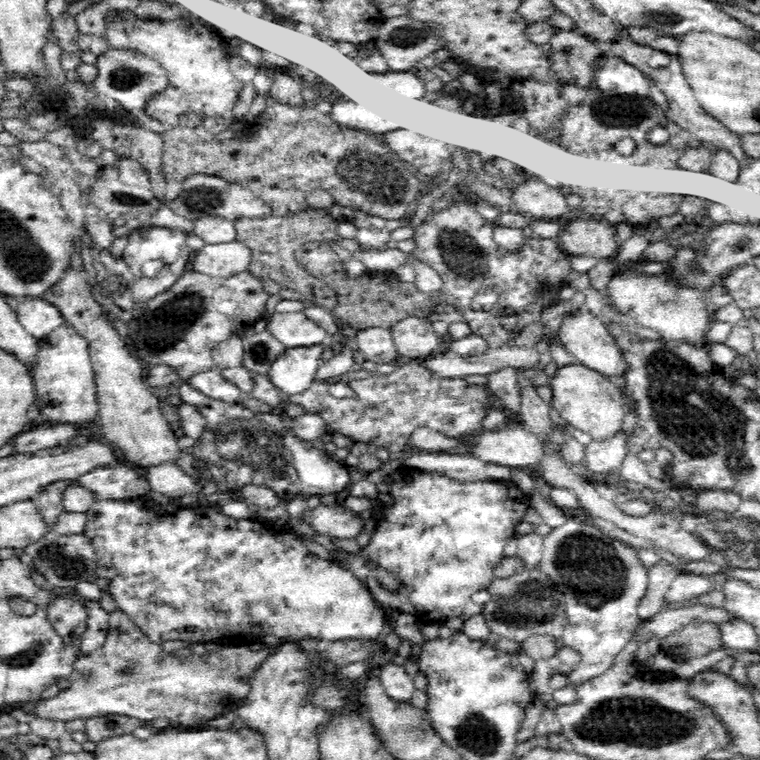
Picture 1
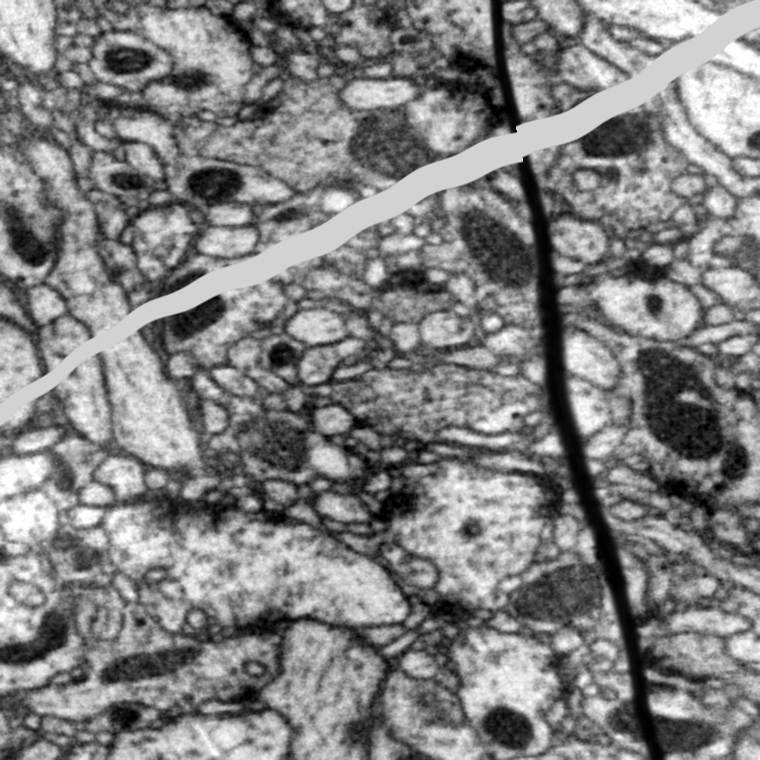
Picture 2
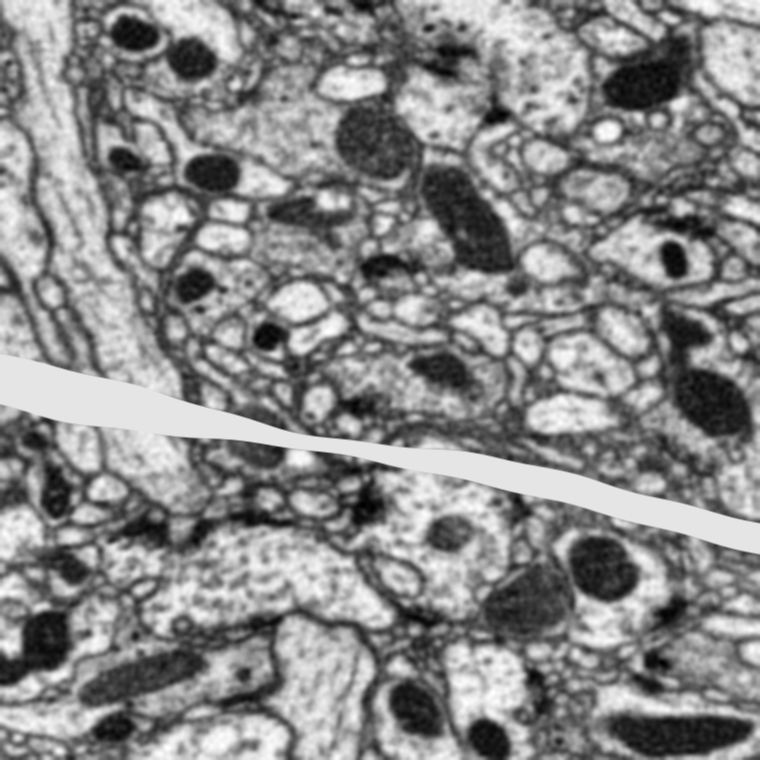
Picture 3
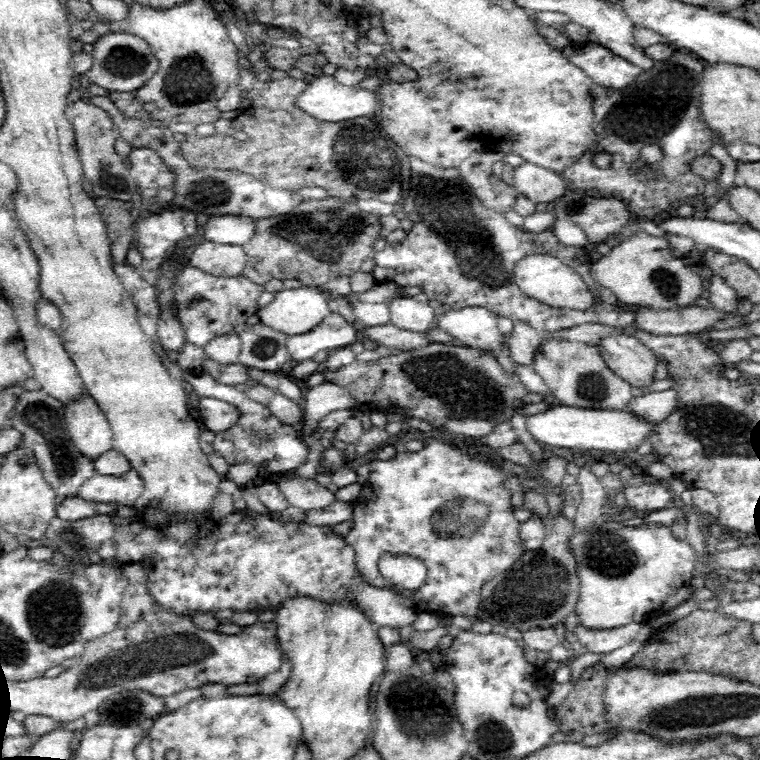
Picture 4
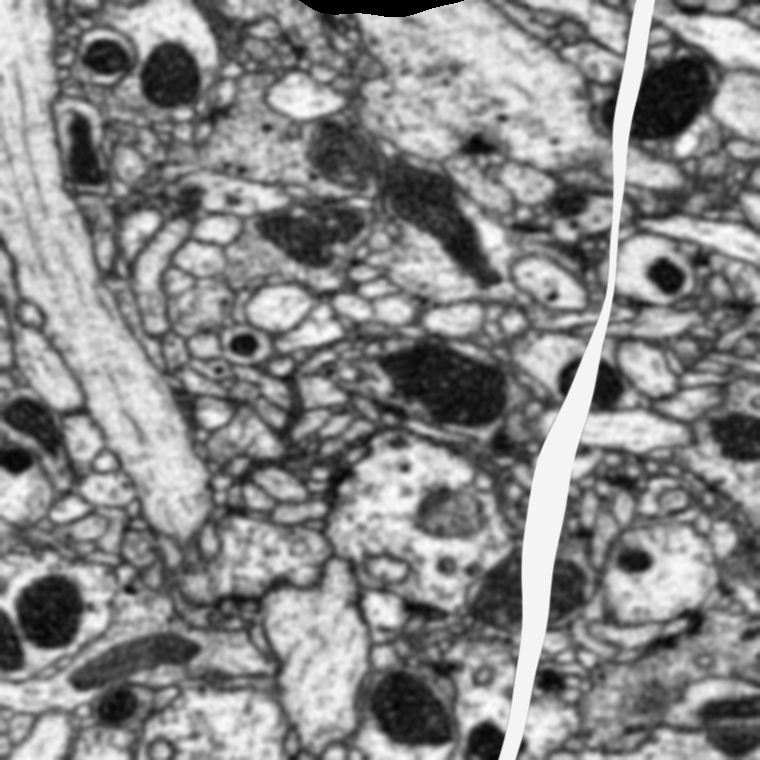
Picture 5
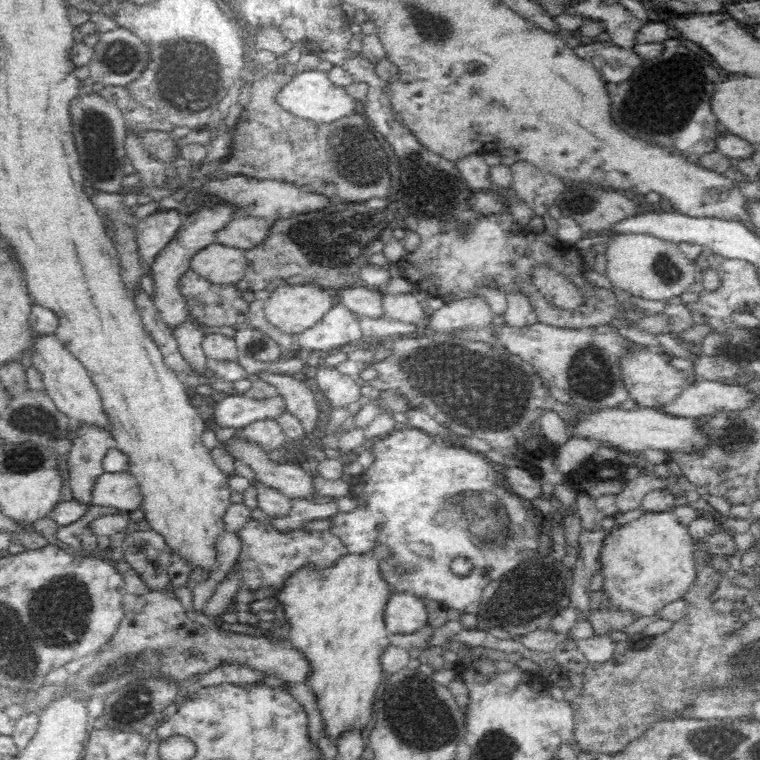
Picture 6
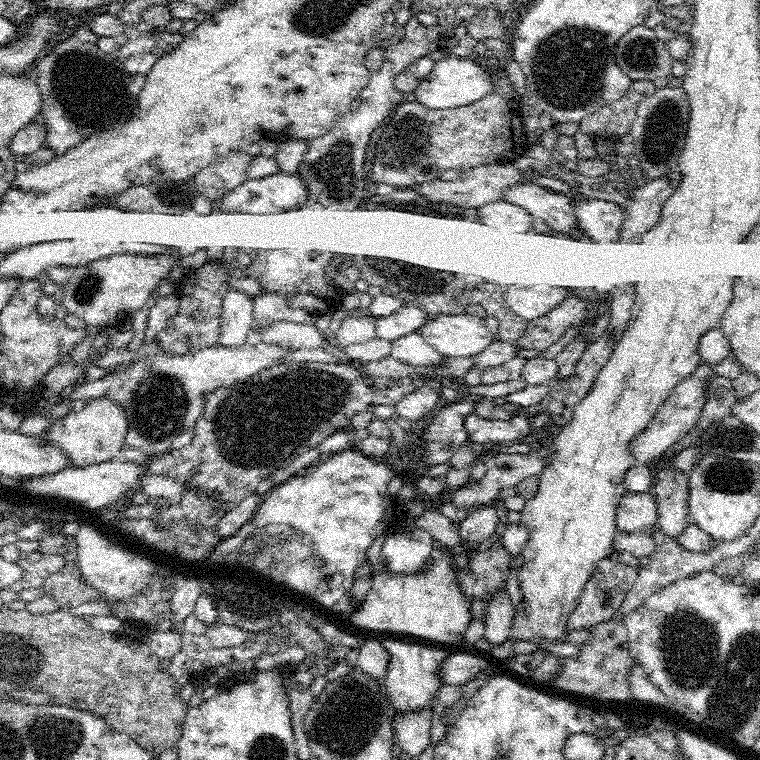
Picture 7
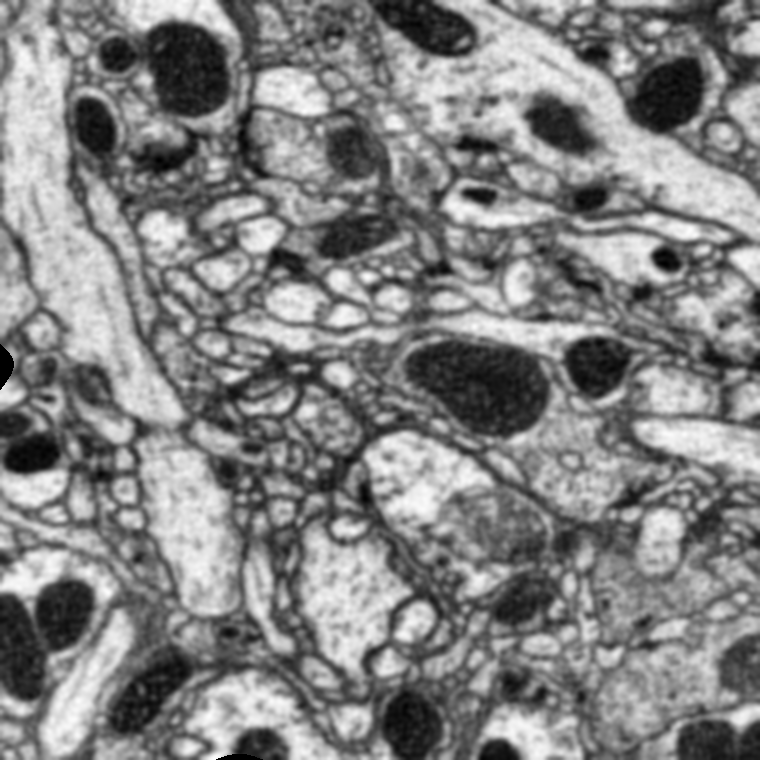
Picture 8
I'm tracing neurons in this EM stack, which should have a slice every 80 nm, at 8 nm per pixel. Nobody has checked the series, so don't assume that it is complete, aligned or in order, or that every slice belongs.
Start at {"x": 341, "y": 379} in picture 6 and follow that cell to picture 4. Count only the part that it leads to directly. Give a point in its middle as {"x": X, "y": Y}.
{"x": 323, "y": 399}

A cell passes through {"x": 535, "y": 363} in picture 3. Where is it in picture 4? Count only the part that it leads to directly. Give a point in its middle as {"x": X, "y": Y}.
{"x": 524, "y": 344}

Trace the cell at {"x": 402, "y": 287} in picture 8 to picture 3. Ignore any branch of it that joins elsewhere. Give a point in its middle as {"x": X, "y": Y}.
{"x": 417, "y": 310}

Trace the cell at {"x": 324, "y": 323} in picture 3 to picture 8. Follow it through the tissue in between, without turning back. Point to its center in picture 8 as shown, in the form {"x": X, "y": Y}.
{"x": 345, "y": 316}

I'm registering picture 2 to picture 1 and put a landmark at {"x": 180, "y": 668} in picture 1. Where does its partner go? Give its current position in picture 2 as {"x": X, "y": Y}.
{"x": 194, "y": 658}

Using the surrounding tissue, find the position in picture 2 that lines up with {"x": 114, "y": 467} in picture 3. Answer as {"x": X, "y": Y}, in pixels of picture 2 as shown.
{"x": 128, "y": 449}

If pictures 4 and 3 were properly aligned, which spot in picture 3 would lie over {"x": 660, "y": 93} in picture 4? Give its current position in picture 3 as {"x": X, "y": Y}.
{"x": 668, "y": 57}

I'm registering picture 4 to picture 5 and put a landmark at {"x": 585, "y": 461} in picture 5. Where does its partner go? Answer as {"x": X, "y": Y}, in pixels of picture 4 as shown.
{"x": 568, "y": 459}

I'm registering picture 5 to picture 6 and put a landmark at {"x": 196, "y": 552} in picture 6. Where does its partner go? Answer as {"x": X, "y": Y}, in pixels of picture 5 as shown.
{"x": 184, "y": 550}

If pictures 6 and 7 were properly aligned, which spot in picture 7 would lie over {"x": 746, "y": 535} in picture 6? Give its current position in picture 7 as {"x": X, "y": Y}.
{"x": 20, "y": 541}

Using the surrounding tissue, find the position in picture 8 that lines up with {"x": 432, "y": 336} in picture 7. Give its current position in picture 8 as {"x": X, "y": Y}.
{"x": 323, "y": 306}

